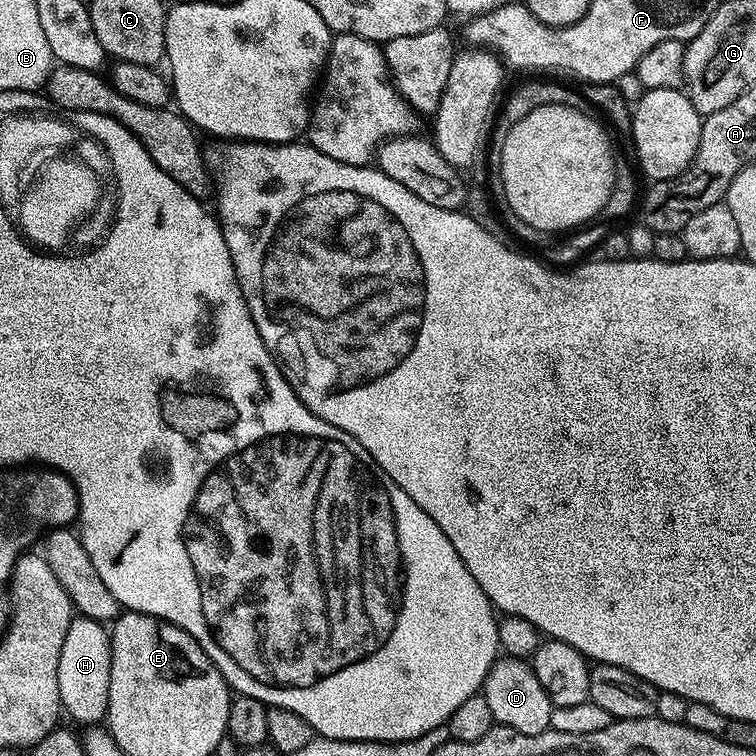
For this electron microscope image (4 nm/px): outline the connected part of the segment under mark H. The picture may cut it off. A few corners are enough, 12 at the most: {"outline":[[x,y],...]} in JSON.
{"outline":[[74,616],[58,662],[59,700],[83,726],[105,721],[111,635]]}

